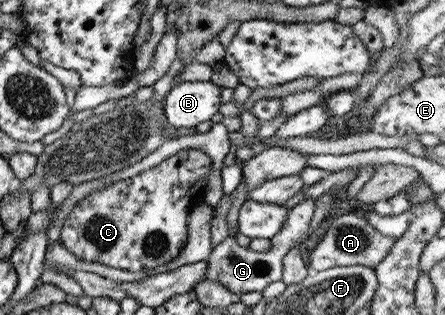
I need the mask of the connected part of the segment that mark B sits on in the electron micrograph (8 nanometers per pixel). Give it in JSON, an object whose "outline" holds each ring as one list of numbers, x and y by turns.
{"outline":[[181,82,169,88,163,102,163,115,168,125,194,127,210,120,221,103,221,87,212,82]]}

